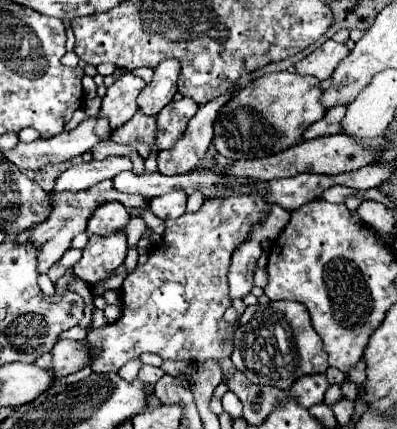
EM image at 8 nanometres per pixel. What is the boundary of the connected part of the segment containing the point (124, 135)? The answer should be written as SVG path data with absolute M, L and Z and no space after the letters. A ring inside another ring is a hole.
M136 112L124 126L116 128L112 132L112 140L118 142L118 144L126 144L128 140L144 140L148 144L154 144L154 138L156 138L156 120L158 116L148 116L144 112Z

